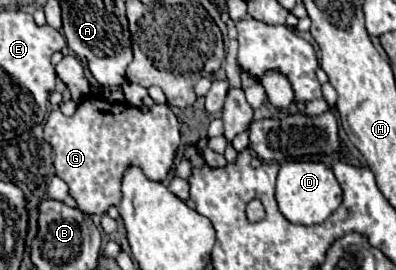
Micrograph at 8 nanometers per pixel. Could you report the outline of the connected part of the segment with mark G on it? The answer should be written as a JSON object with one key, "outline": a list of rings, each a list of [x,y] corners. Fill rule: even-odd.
{"outline":[[[83,98],[73,116],[63,116],[61,112],[51,112],[45,128],[43,140],[53,148],[53,166],[57,176],[69,186],[71,198],[87,214],[105,214],[109,206],[121,202],[121,182],[127,168],[137,166],[149,180],[165,180],[173,168],[175,152],[181,144],[179,140],[179,122],[167,104],[157,104],[147,112],[121,102],[105,102],[101,98]]]}

